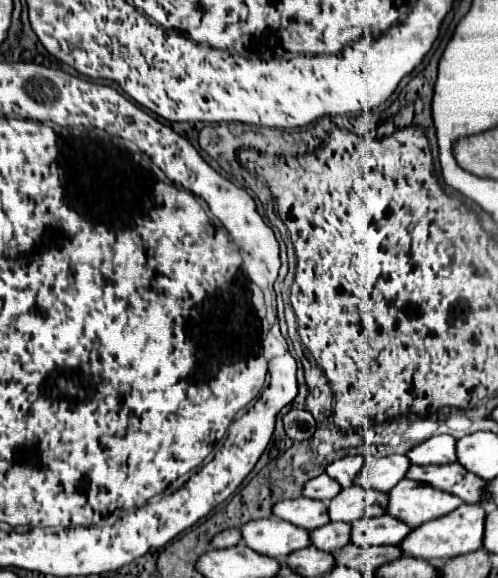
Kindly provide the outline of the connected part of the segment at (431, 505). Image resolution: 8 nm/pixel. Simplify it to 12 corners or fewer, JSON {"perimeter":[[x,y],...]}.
{"perimeter":[[413,479],[389,491],[387,513],[419,527],[463,505]]}

